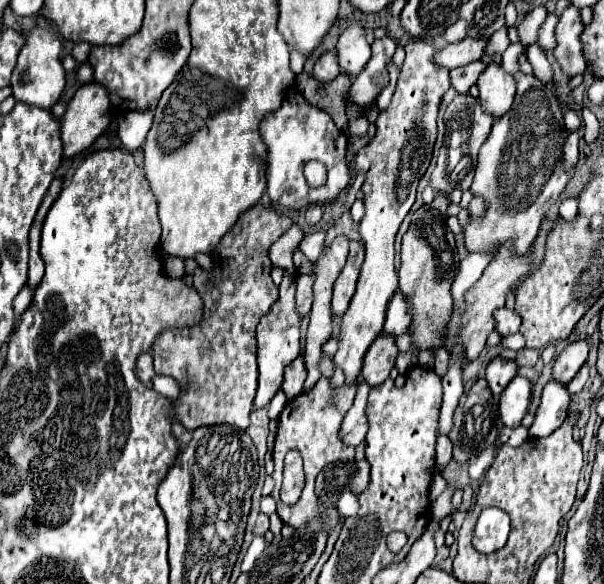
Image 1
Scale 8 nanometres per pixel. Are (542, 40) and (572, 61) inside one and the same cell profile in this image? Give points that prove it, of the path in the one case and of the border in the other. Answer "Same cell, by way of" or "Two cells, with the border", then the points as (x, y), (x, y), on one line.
Two cells, with the border (552, 51), (556, 45), (555, 27), (557, 26), (559, 17)

